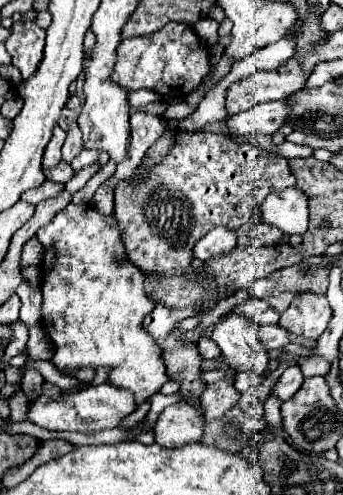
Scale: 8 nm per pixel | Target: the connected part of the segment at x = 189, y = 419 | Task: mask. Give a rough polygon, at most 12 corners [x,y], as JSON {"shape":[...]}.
{"shape":[[188,402],[162,410],[156,442],[176,448],[198,442],[204,416]]}

